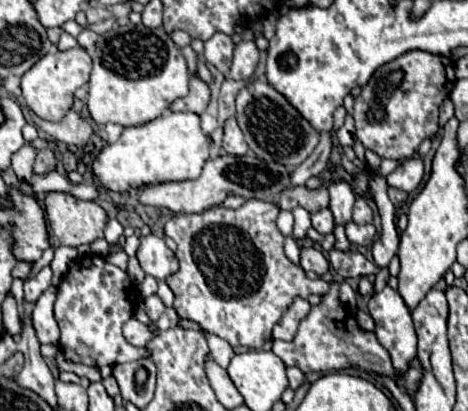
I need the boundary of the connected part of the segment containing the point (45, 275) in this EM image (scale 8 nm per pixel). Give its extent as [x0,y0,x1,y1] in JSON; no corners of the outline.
[25,267,51,301]

